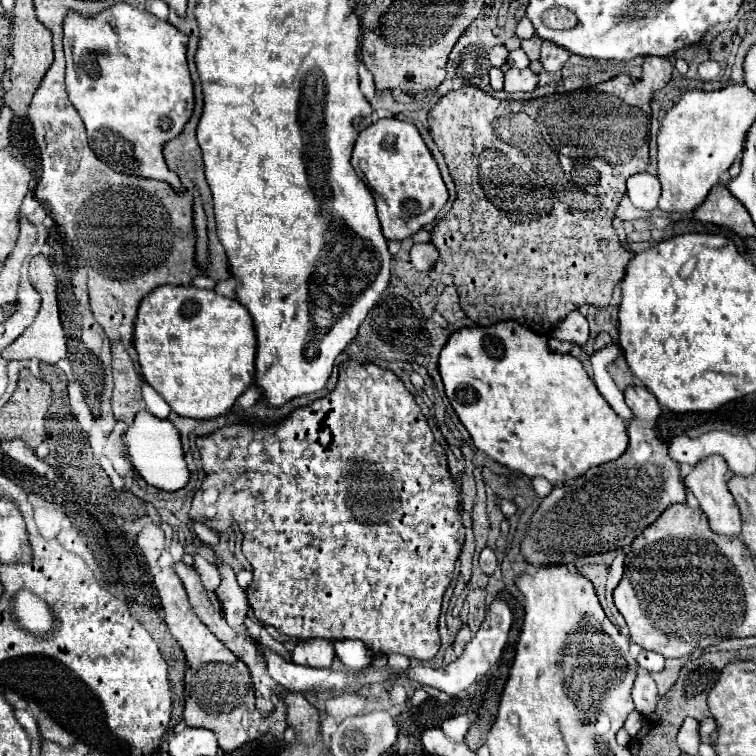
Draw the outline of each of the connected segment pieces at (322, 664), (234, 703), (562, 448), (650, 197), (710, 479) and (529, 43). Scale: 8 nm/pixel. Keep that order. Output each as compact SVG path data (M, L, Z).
M322 638L302 640L292 650L292 662L310 668L330 668L334 656L334 644Z
M182 588L176 592L174 604L166 604L164 608L164 622L170 634L178 640L186 654L186 706L184 706L184 722L194 728L208 728L218 736L218 746L224 752L232 752L246 742L254 742L264 734L272 734L274 738L282 740L286 722L268 722L262 718L254 704L254 684L246 664L234 656L208 628L202 620L194 614L186 590Z
M502 320L490 326L476 324L456 330L440 352L438 370L446 396L470 432L474 446L494 462L524 476L544 476L552 484L564 484L592 466L620 458L628 448L626 422L602 398L582 362L572 354L552 352L548 338L532 332L526 324Z
M642 172L628 178L628 198L634 206L652 212L660 198L660 180L654 174Z
M712 456L712 460L708 460L708 464L700 464L700 468L692 468L692 472L684 478L684 484L698 498L702 512L708 516L708 524L710 524L712 532L724 534L724 536L740 536L742 520L740 520L736 500L726 486L726 478L730 478L728 466L724 464L724 460L720 460L720 456Z
M534 36L534 38L530 38L530 40L522 40L522 50L526 52L526 56L528 56L530 62L538 60L538 56L540 56L540 46L542 46L542 40L540 40L538 36Z

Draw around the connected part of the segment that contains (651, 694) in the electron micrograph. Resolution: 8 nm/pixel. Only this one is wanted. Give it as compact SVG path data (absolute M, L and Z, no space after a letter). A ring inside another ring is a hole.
M638 672L634 688L632 688L632 700L638 712L652 712L656 708L658 688L648 672Z

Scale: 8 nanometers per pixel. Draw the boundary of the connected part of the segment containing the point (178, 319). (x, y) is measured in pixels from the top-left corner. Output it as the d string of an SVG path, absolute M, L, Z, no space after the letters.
M158 286L154 292L150 292L148 296L142 298L140 306L138 306L138 316L134 322L134 348L138 352L138 364L142 370L142 378L170 404L170 408L174 412L178 412L180 416L188 416L188 418L196 418L196 420L208 420L208 418L216 418L222 416L224 412L228 412L232 408L232 404L236 402L236 398L254 382L254 356L256 356L256 334L252 328L252 320L248 310L238 304L232 298L224 298L220 294L216 294L214 290L200 290L194 286Z

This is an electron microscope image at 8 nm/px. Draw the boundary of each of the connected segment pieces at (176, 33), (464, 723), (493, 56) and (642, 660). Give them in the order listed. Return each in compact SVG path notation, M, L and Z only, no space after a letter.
M116 2L112 8L102 10L96 16L84 16L70 10L64 18L66 90L72 106L86 124L92 152L116 172L164 180L174 190L182 190L180 180L166 166L162 146L166 140L172 140L182 132L194 110L194 90L186 64L186 42L188 36L176 26L126 2Z
M454 716L454 718L450 718L450 720L446 720L442 724L442 732L454 742L462 742L466 732L468 732L468 728L470 728L468 716Z
M494 46L492 50L490 50L490 64L492 66L496 66L496 68L500 68L500 66L504 66L506 64L506 56L508 56L508 50L506 50L506 46Z
M642 650L638 654L636 662L638 662L638 668L648 670L648 672L658 672L658 670L664 668L664 656L654 654L654 652L648 652L648 650Z

